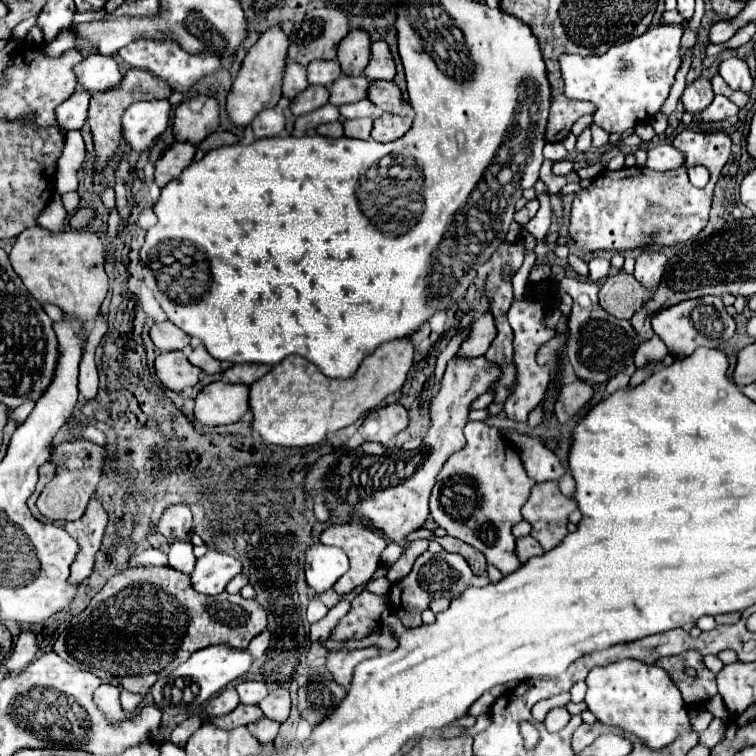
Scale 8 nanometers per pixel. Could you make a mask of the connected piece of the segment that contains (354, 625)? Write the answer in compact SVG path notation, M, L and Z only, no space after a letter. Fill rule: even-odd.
M361 592L351 602L351 610L339 620L339 624L331 632L331 640L357 640L369 636L381 626L381 612L388 607L389 600L386 596Z

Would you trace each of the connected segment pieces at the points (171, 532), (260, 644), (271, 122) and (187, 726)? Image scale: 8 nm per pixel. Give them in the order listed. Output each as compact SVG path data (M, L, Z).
M171 504L157 522L159 532L171 540L185 540L193 530L193 518L187 504Z
M263 630L257 638L253 638L253 640L251 640L251 644L249 644L247 652L249 652L253 658L261 658L261 656L265 654L267 646L269 646L269 630Z
M273 108L273 110L265 110L261 112L253 122L251 128L255 132L257 138L265 138L265 136L279 136L285 128L285 116L281 110Z
M199 714L183 720L183 722L171 732L171 742L177 746L185 746L185 742L189 740L189 736L191 736L201 724L203 724L203 716Z

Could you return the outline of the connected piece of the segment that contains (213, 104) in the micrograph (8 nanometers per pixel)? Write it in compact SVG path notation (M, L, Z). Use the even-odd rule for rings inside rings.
M193 96L183 100L173 118L173 134L177 140L191 144L203 142L219 128L219 102L213 96Z

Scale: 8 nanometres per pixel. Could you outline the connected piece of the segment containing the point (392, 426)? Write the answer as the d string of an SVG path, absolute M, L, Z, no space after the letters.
M393 402L379 410L373 410L361 424L359 432L365 440L387 444L395 434L399 434L407 426L407 422L407 410L401 404Z

